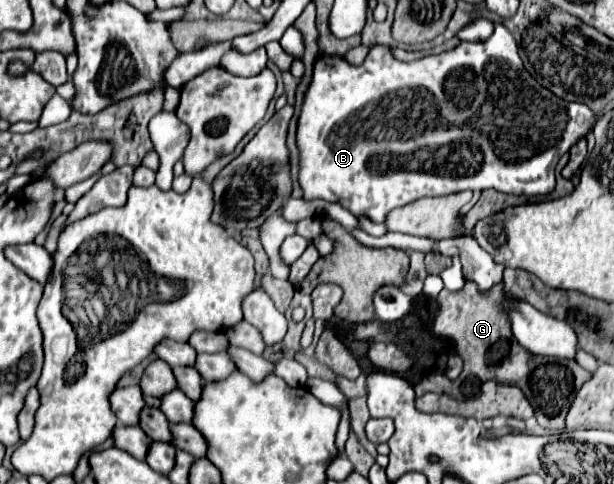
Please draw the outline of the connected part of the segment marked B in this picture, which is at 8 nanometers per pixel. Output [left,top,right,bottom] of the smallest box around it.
[296,23,596,223]

